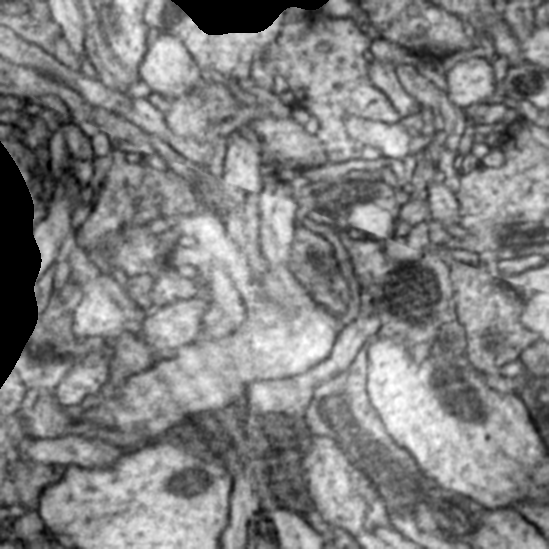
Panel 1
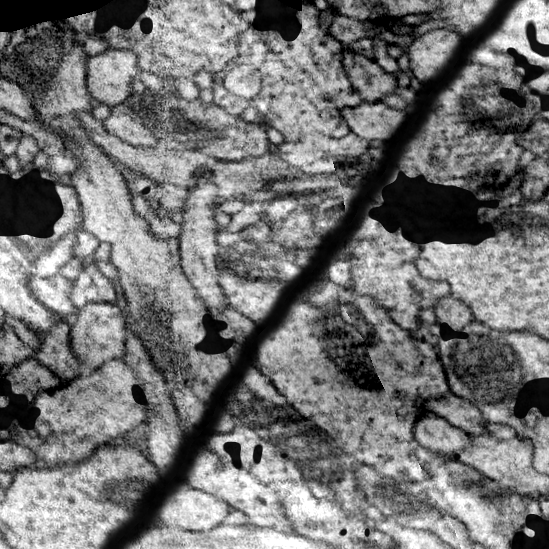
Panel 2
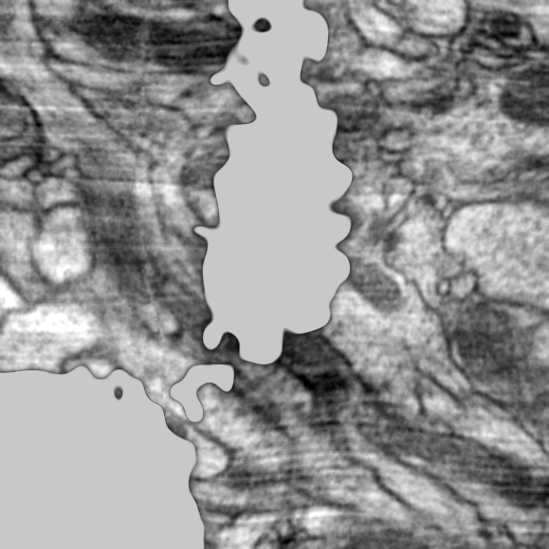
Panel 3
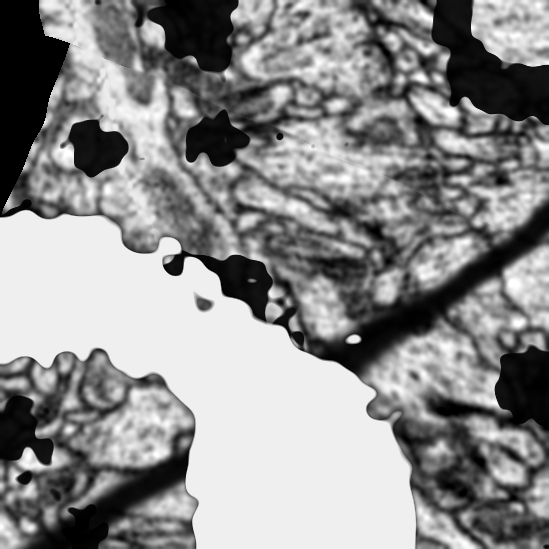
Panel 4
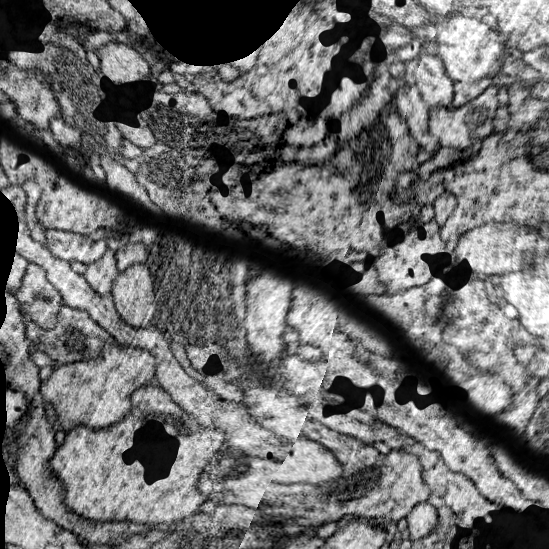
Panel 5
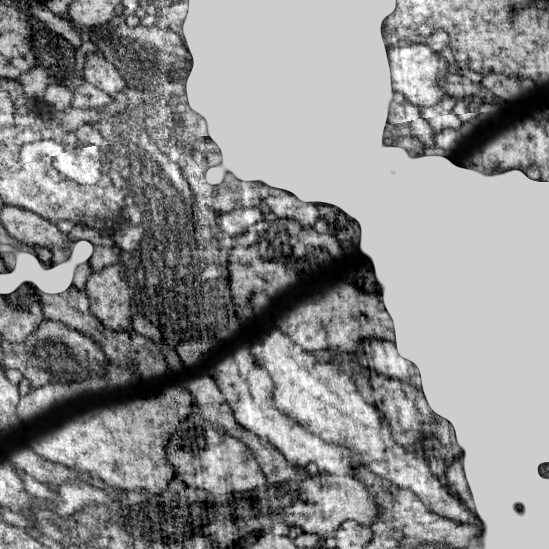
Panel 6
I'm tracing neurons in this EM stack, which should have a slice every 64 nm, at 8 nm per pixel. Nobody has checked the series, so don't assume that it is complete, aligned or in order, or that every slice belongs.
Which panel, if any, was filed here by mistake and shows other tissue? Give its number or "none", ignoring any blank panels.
none

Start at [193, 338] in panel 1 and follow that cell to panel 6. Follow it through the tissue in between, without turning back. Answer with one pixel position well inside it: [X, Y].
[110, 296]

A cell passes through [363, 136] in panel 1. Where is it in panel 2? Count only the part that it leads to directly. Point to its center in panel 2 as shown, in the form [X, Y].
[372, 121]

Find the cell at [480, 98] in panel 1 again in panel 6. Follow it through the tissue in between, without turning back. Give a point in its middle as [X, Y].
[416, 72]

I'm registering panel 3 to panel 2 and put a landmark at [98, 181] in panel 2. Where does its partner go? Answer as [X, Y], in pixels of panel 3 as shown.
[54, 101]

